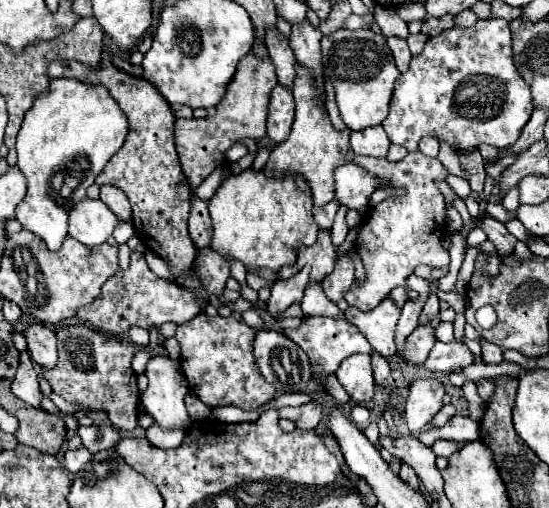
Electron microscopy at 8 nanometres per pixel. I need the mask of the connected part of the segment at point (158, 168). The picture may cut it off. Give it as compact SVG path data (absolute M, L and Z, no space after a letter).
M102 59L100 69L90 69L78 61L52 61L48 67L48 79L60 77L72 77L86 85L106 87L118 107L124 111L130 125L126 141L120 151L106 163L102 173L96 177L96 183L122 189L130 199L132 223L140 241L148 245L158 257L162 257L176 277L180 273L188 273L196 259L196 247L188 235L190 187L174 147L174 115L170 103L160 97L150 81L132 77L116 69L106 59Z

